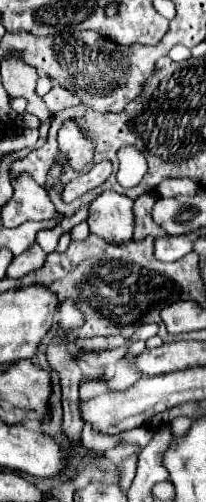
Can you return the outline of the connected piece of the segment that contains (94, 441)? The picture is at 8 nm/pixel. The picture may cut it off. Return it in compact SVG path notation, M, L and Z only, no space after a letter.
M84 424L84 430L82 430L82 444L84 444L88 450L106 454L110 448L116 448L116 446L120 444L120 436L116 436L118 440L104 440L104 438L112 438L112 436L100 434L98 430L92 430L92 426Z

